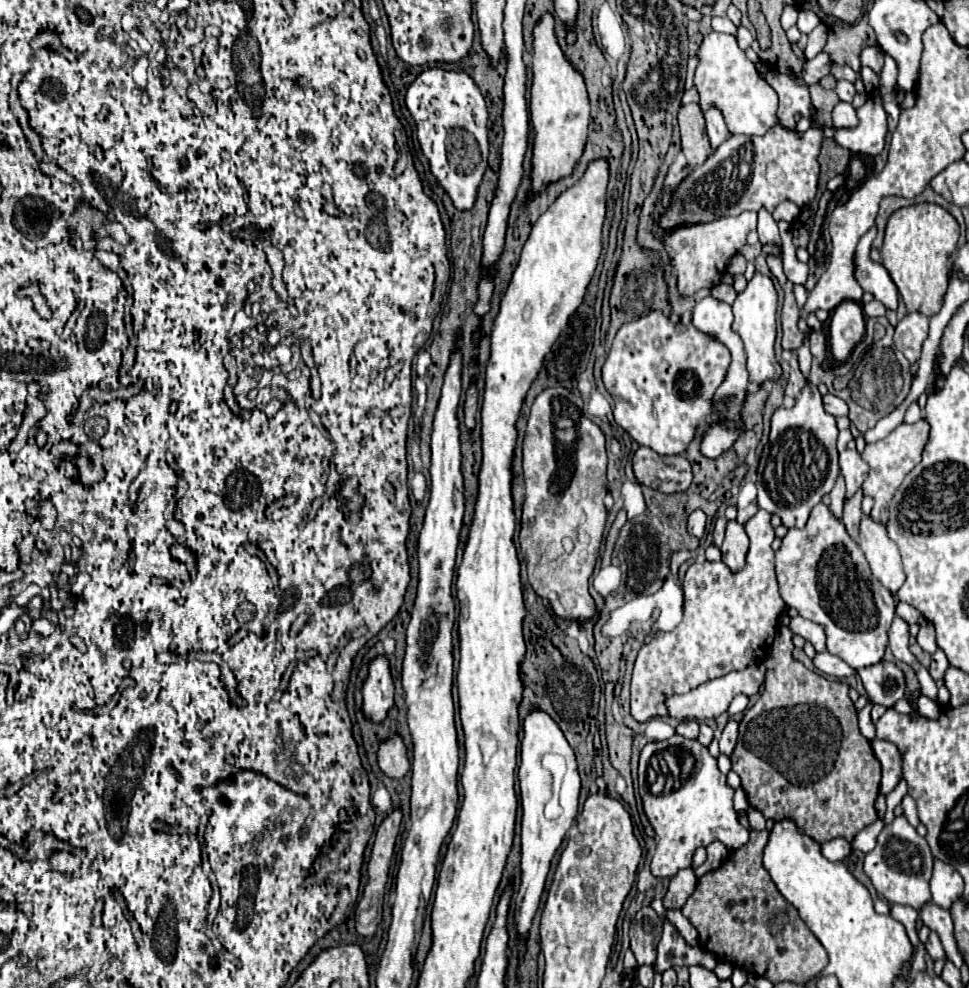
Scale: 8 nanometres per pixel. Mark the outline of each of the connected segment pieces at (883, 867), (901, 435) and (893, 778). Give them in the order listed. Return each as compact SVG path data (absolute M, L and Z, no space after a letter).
M898 816L892 824L882 828L876 848L866 854L864 872L872 880L876 892L884 896L890 904L904 904L912 906L914 910L920 910L932 900L928 886L932 878L932 864L934 858L926 840L916 834L914 826L910 826L904 816Z
M922 418L916 424L902 422L886 438L878 440L876 444L866 444L866 450L862 452L862 460L868 464L870 470L868 470L868 478L862 484L862 494L870 496L874 500L874 508L870 512L870 518L874 522L886 524L890 500L894 498L894 492L902 484L904 476L918 464L918 460L922 456L922 450L924 450L924 444L928 442L928 432L930 432L930 426Z
M874 738L872 748L874 748L876 758L882 764L882 788L880 788L880 792L886 796L898 786L898 782L902 778L902 756L900 756L896 744L890 744L886 740Z

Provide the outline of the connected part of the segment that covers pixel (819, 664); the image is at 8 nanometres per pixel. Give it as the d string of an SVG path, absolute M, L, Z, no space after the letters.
M816 652L816 656L812 658L812 662L814 662L814 666L816 666L820 672L824 672L824 674L828 674L828 676L848 678L848 676L856 674L856 670L850 668L844 660L840 660L838 656L832 656L832 654L828 654L828 652Z

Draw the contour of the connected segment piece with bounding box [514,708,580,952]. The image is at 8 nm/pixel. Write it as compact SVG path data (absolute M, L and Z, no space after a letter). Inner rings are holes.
M532 708L522 724L524 736L520 742L520 800L522 800L522 876L520 876L520 888L516 894L516 932L518 932L518 948L524 950L524 940L528 938L528 930L532 924L532 918L538 910L540 896L544 892L544 882L550 870L550 862L560 848L566 832L572 826L572 820L578 814L578 792L580 792L580 776L576 766L576 756L564 738L560 726L550 718L548 712L542 712L540 708ZM546 754L558 754L560 760L566 762L564 776L560 772L560 786L562 792L558 792L558 800L554 798L554 772L544 766Z

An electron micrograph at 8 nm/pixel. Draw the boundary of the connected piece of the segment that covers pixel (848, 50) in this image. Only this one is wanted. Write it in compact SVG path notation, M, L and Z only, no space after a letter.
M856 22L848 26L832 26L828 30L828 42L824 52L830 54L832 62L846 64L854 72L860 72L860 52L866 46L876 46L874 32L868 22Z

